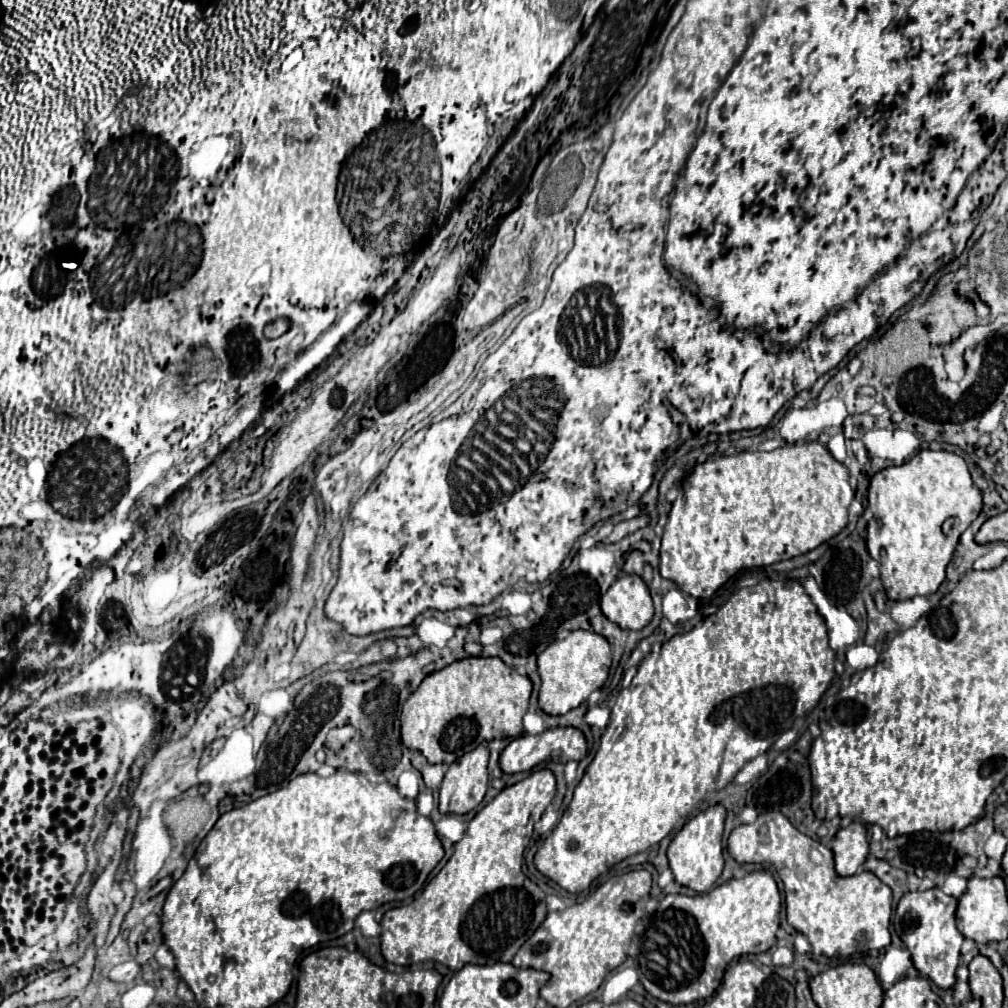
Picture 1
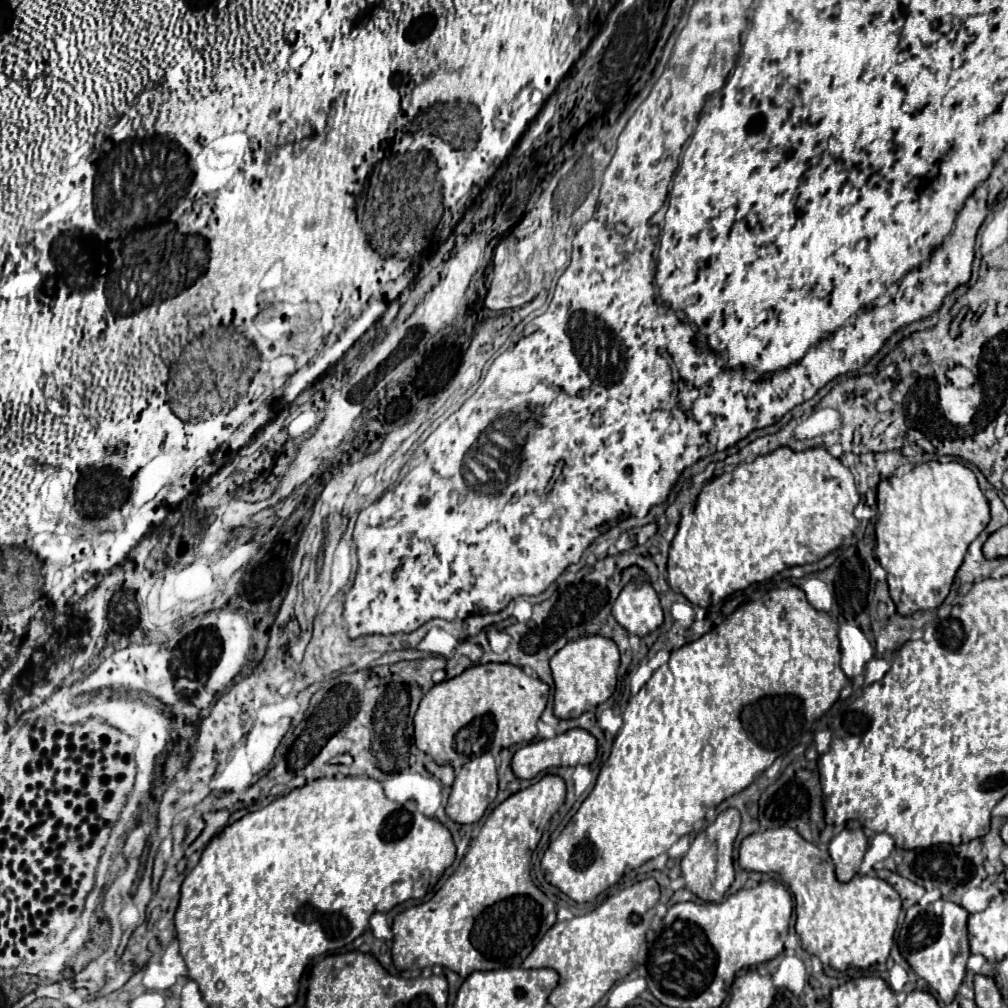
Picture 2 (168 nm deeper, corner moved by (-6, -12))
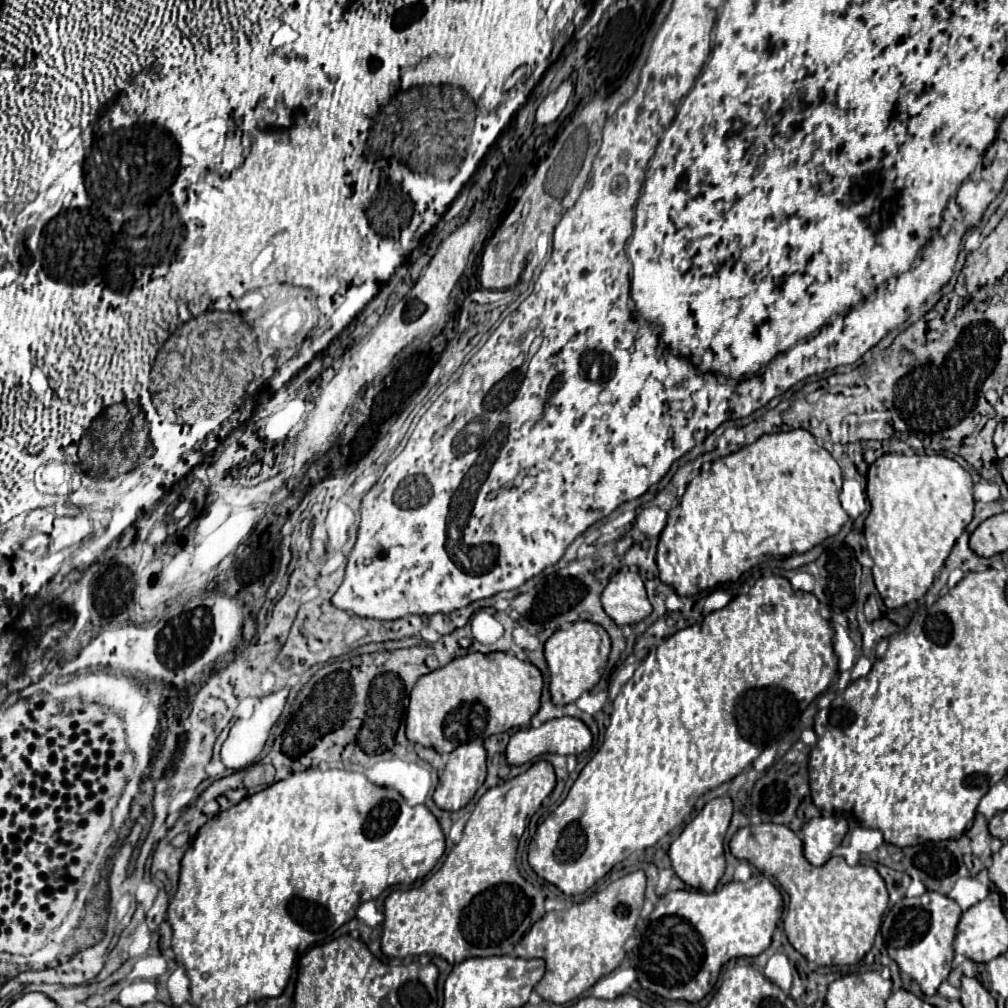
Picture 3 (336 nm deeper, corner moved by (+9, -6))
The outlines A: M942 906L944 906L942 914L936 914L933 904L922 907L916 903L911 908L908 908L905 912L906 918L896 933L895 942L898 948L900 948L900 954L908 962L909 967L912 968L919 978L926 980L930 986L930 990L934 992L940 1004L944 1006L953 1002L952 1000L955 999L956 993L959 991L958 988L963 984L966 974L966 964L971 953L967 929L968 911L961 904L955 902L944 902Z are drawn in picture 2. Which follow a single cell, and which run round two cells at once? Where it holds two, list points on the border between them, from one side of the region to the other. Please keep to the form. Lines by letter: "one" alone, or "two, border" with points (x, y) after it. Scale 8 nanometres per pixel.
A: one

